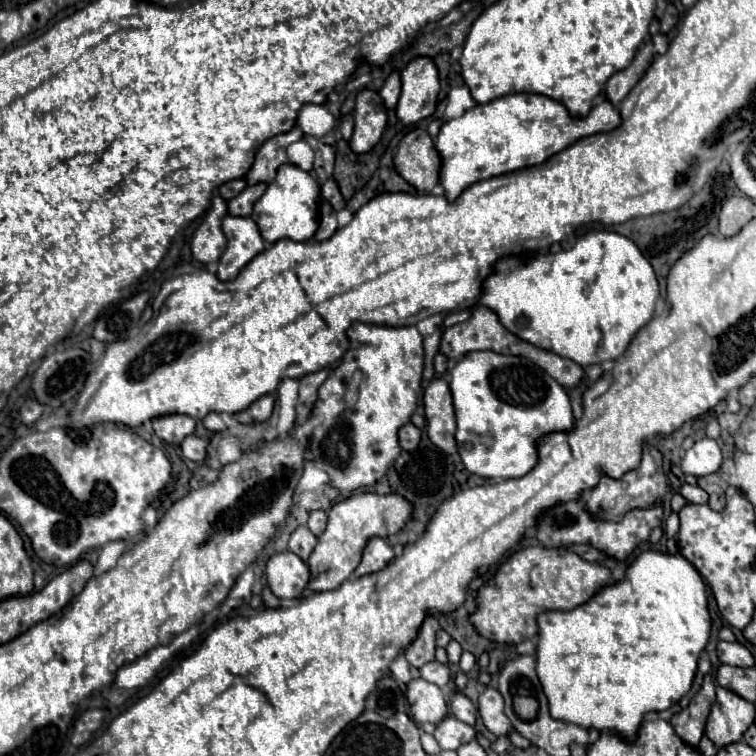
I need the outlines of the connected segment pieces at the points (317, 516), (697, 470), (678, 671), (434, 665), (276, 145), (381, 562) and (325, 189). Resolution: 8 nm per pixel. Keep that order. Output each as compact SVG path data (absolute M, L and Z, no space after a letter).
M313 511L313 513L309 515L307 527L319 537L319 535L325 531L325 527L327 527L327 513L325 513L325 511Z
M707 437L695 441L695 445L685 453L681 461L681 471L685 475L695 475L695 477L715 473L719 467L721 467L719 445Z
M647 549L627 567L621 581L605 585L587 603L571 611L541 613L537 625L536 673L549 699L551 717L585 729L611 729L631 737L645 713L669 709L691 689L699 653L711 633L707 587L683 555Z
M431 661L431 663L423 665L419 671L421 671L423 679L427 679L427 681L439 685L439 687L445 687L451 681L451 677L453 677L449 667L443 665L443 663L437 663L437 661Z
M295 125L291 131L275 135L269 141L265 141L259 147L259 151L255 155L255 163L245 177L247 183L249 185L255 185L255 181L271 183L277 175L277 167L287 163L287 155L285 155L287 145L291 145L293 141L299 141L301 137L303 137L303 131L299 129L299 125Z
M373 537L367 543L365 551L363 551L363 559L361 559L361 565L355 571L355 577L369 575L369 573L377 573L377 571L385 569L393 559L395 559L393 547L385 539Z
M329 179L325 185L321 185L321 195L333 205L335 211L345 209L345 199L343 199L343 195L341 195L339 185L335 183L335 179Z

